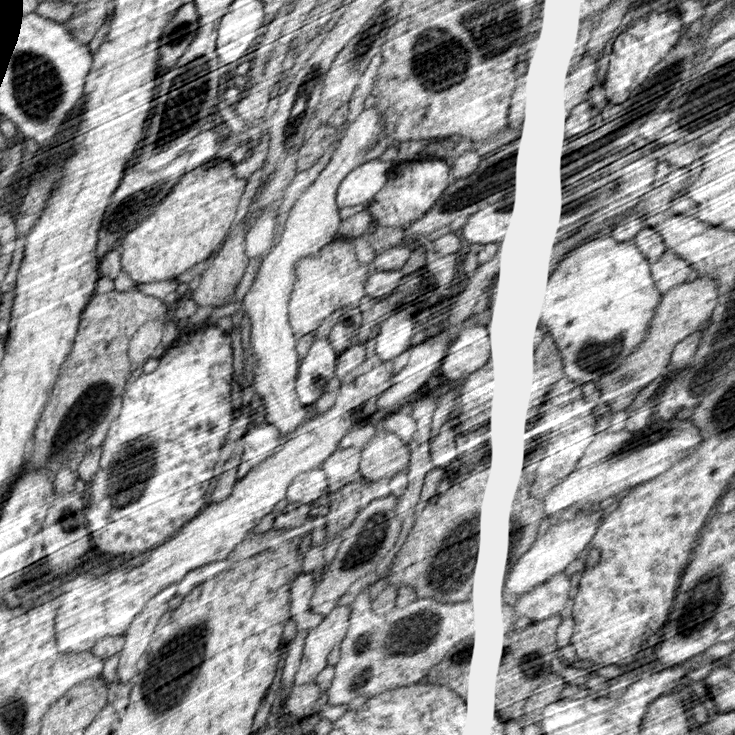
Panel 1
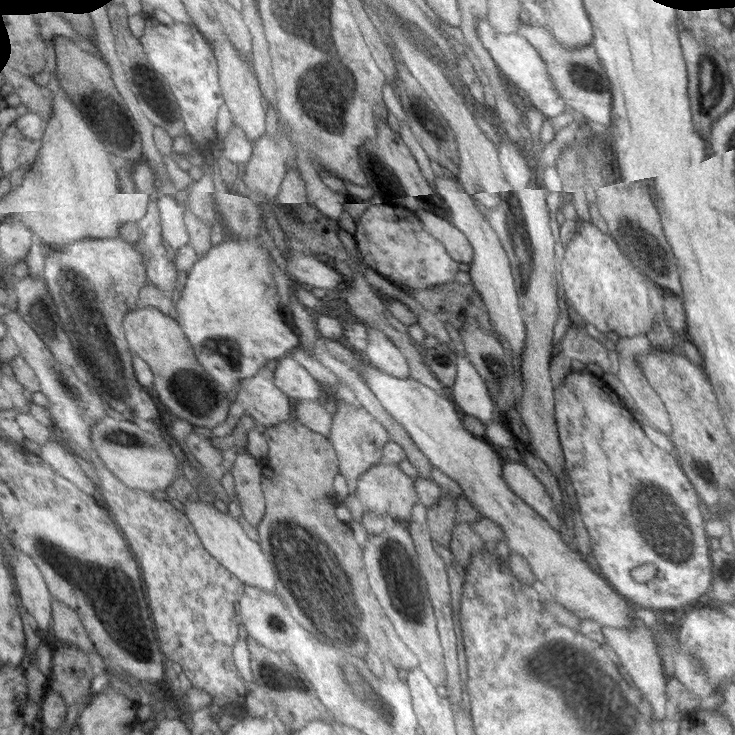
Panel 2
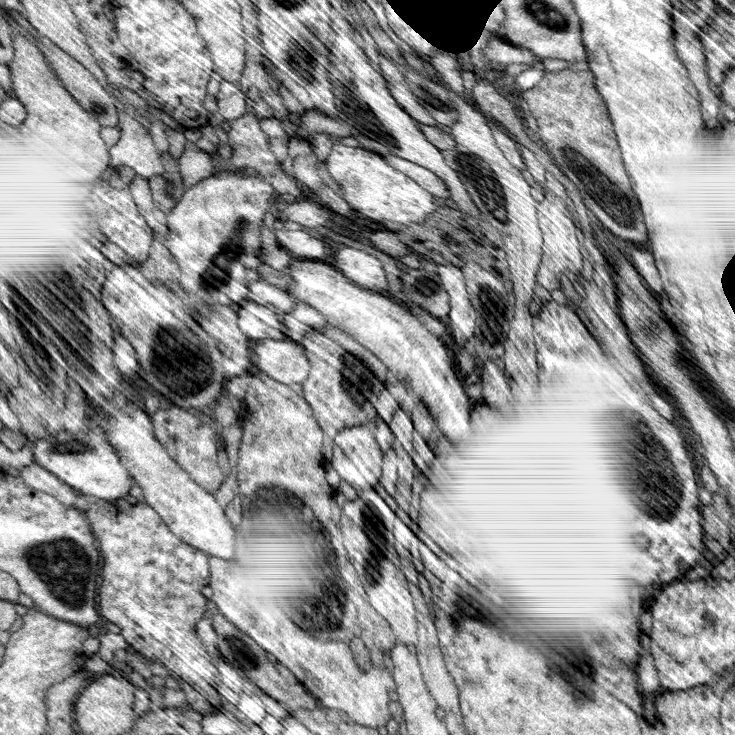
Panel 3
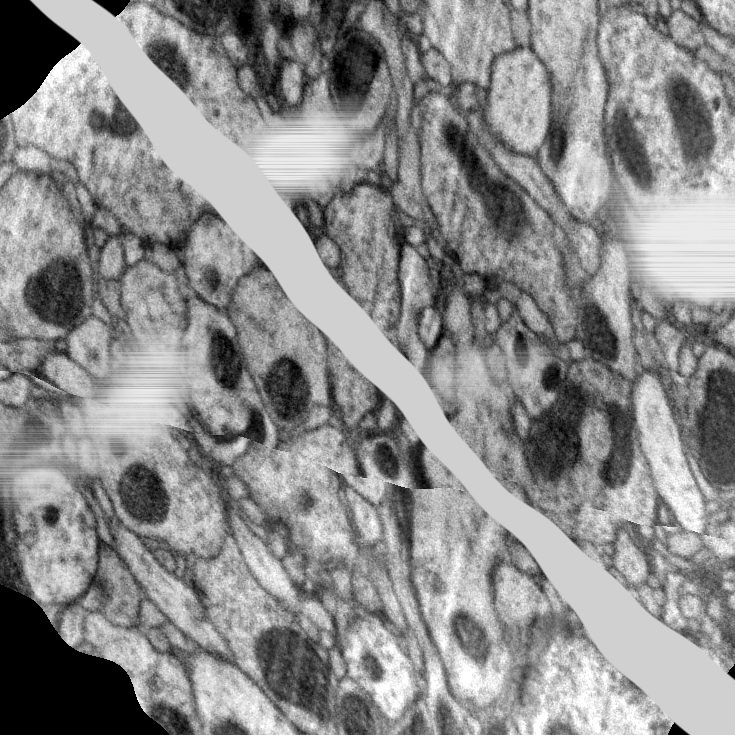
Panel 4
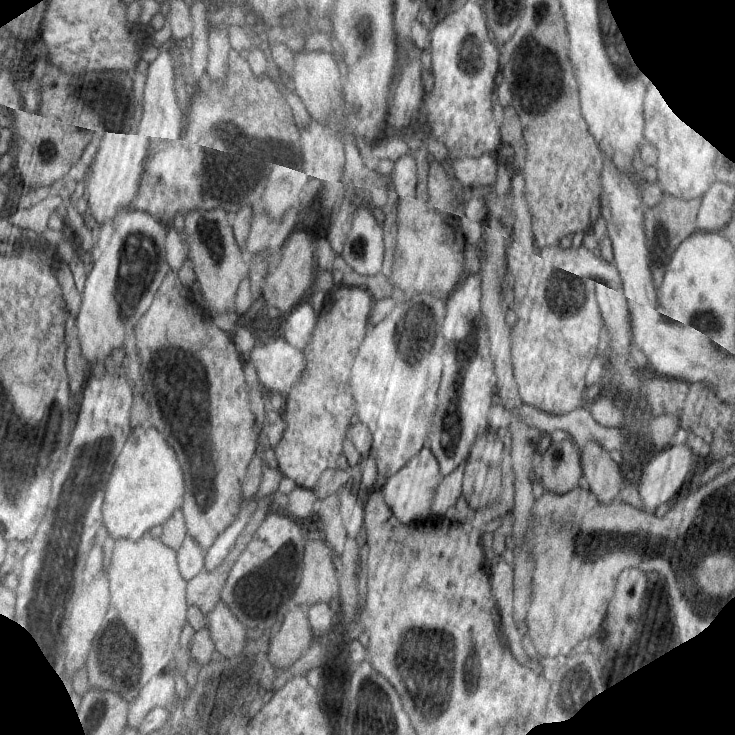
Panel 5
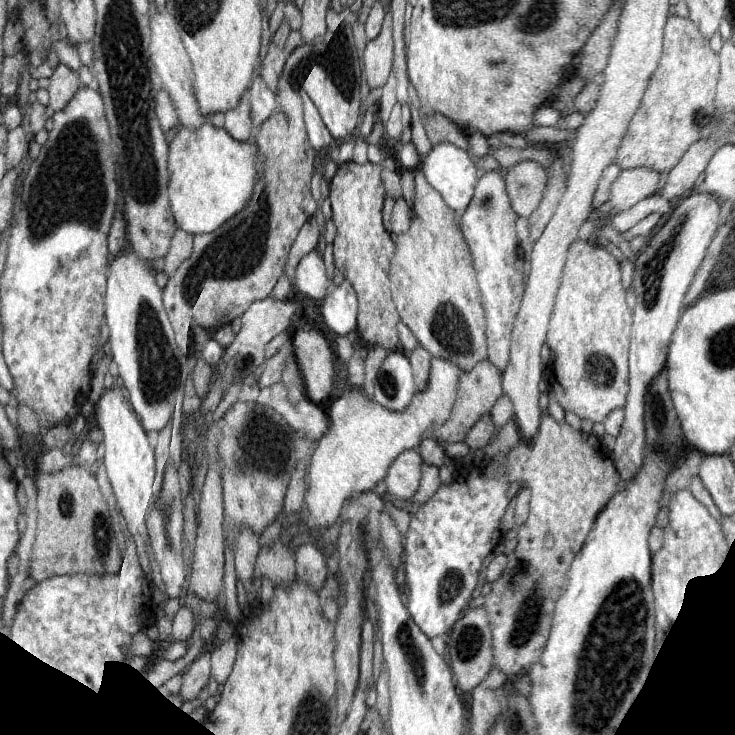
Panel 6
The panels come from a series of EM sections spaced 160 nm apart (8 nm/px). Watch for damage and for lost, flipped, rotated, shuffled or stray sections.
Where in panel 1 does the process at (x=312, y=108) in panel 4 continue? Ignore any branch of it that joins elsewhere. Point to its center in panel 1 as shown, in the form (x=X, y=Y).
(x=576, y=86)

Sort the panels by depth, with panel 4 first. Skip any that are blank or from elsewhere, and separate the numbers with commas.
4, 5, 6, 1, 2, 3

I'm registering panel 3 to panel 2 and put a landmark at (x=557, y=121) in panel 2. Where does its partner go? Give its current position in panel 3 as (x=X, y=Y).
(x=539, y=72)

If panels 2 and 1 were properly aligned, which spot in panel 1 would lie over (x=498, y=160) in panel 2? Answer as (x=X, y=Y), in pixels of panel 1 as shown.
(x=276, y=109)

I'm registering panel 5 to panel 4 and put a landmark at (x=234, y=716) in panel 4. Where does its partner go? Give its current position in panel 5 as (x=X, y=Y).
(x=614, y=57)

